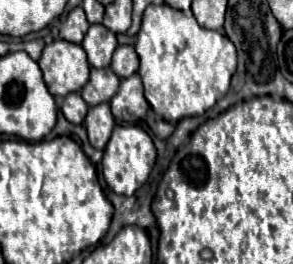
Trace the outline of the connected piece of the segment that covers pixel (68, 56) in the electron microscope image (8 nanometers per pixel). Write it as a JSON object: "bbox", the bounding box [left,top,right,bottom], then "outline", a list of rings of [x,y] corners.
{"bbox":[39,40,89,96],"outline":[[[55,40],[45,46],[39,66],[53,96],[79,92],[89,80],[89,62],[81,44]]]}

